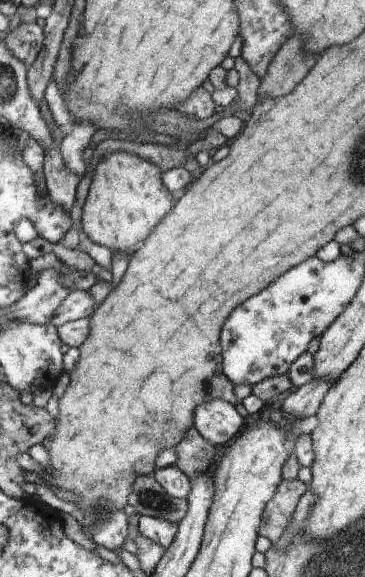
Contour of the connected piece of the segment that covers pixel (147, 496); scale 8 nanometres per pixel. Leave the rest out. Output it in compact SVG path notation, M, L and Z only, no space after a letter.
M154 474L137 477L129 504L136 513L163 518L177 527L187 517L190 508L187 497L173 499Z

